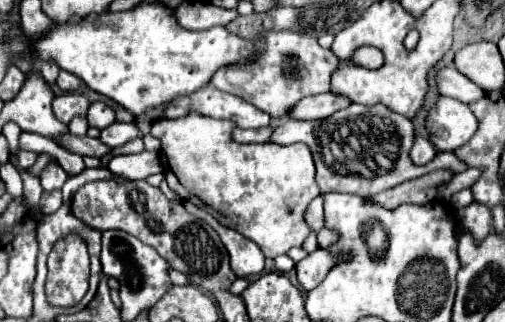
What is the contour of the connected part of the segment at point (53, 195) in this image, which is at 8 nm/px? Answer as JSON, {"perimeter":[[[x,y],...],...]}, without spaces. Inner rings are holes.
{"perimeter":[[[54,190],[54,192],[42,192],[42,212],[44,214],[54,214],[60,206],[62,206],[62,192]]]}

